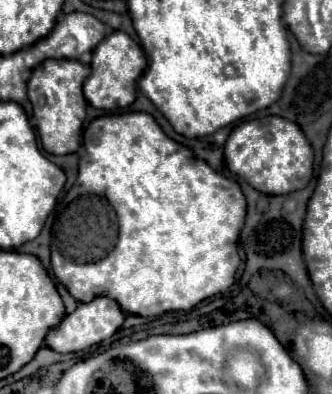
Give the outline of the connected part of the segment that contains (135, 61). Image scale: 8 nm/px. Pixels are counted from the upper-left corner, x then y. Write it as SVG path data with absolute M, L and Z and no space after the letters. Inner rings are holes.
M124 31L110 33L92 53L92 75L84 81L84 97L96 109L124 109L136 99L136 79L146 69L146 57L140 45Z

